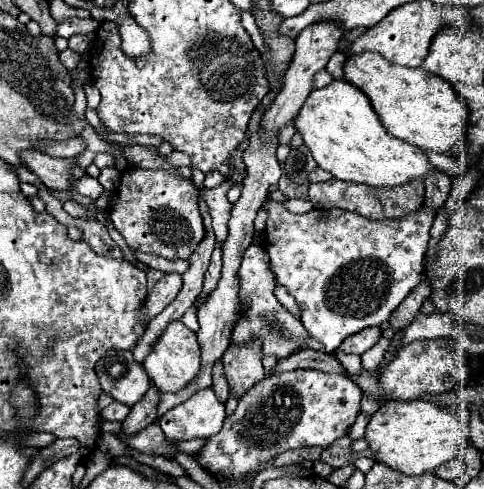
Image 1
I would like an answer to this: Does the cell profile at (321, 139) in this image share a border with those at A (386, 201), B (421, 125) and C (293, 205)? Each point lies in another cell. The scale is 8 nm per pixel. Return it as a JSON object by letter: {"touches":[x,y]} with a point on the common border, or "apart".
{"A":{"touches":[377,186]},"B":{"touches":[379,117]},"C":"apart"}

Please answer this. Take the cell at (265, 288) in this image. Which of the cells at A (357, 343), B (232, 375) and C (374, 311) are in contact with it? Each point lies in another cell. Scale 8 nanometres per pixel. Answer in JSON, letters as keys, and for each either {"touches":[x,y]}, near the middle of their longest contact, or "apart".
{"A":"apart","B":{"touches":[250,340]},"C":{"touches":[268,257]}}

